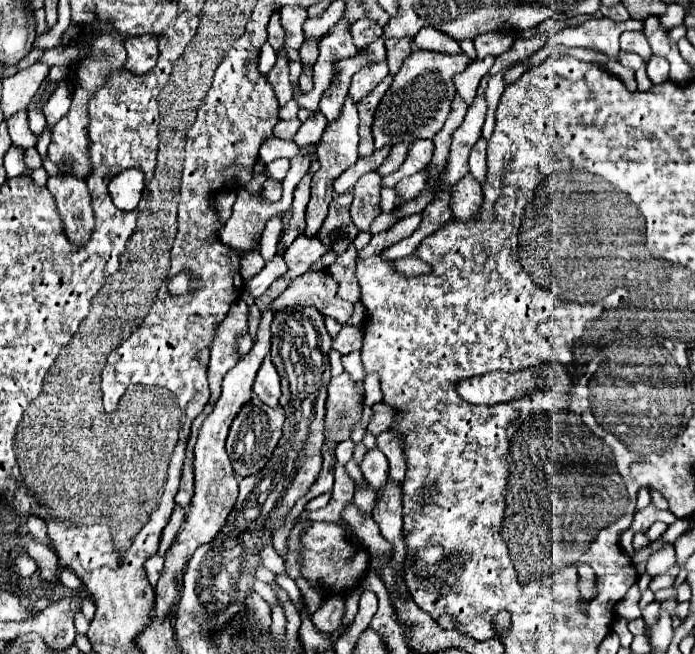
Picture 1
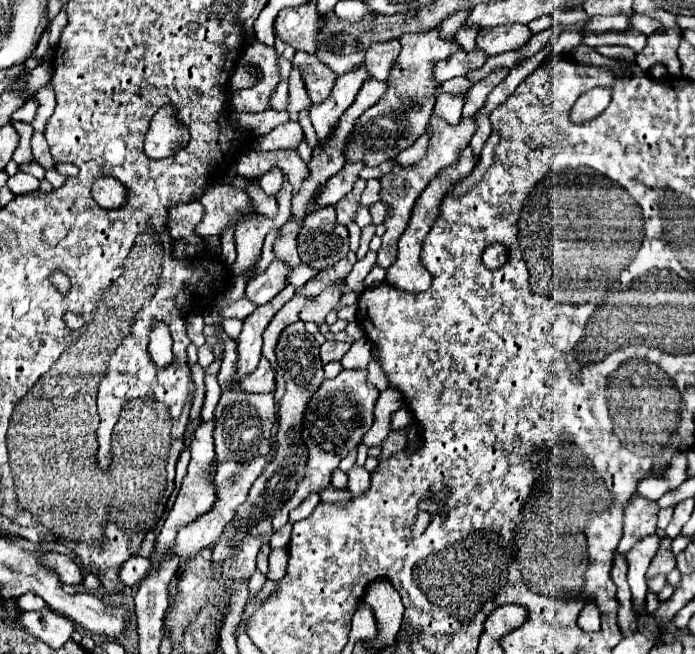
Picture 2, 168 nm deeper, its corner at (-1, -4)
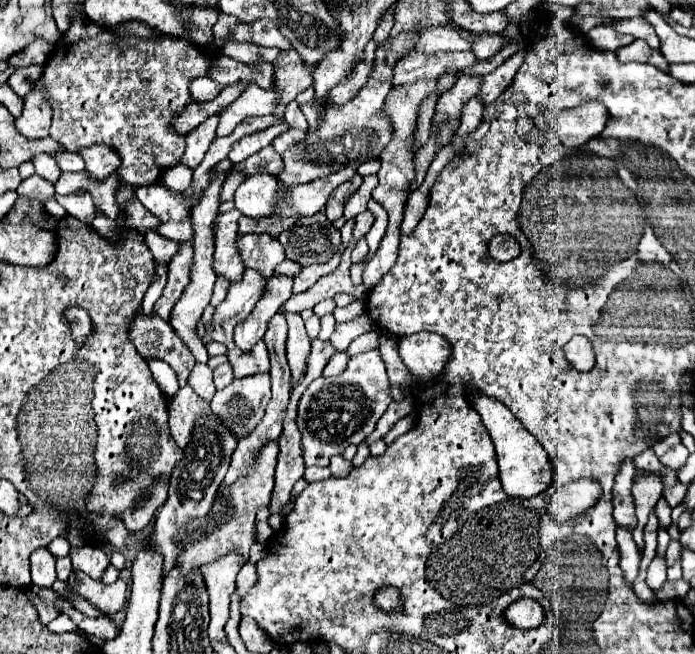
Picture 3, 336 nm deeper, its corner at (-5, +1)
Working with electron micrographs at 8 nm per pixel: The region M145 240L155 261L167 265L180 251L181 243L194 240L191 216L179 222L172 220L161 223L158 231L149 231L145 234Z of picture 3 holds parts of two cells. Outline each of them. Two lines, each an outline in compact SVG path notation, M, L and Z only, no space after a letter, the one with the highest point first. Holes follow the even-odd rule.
M191 216L179 222L175 222L175 220L163 222L159 226L157 233L180 243L193 242L194 227Z
M149 231L146 233L145 240L153 258L160 264L167 265L172 261L174 255L180 251L180 242L166 238L166 236L157 233L157 231Z

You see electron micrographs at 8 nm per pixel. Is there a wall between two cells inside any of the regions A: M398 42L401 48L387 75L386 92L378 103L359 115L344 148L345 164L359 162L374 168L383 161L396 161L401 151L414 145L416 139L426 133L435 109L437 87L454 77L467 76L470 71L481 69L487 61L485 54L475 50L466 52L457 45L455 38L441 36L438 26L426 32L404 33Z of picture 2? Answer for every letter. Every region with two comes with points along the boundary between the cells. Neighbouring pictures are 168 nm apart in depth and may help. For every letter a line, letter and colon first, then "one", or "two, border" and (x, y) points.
A: two, border (460, 49), (452, 52), (444, 59), (440, 59), (433, 66), (432, 77), (439, 85)

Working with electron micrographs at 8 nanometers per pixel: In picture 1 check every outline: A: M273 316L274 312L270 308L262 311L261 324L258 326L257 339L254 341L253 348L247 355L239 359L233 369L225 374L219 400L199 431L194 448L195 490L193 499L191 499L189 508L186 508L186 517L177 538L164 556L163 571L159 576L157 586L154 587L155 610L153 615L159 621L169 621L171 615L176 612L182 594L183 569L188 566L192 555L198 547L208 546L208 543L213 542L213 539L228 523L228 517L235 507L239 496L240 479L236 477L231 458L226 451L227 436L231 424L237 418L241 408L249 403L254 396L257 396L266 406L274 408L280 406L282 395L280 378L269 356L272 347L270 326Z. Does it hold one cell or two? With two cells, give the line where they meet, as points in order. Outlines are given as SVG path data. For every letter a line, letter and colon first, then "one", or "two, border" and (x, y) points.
A: two, border (268, 354), (256, 372), (252, 385), (254, 395)

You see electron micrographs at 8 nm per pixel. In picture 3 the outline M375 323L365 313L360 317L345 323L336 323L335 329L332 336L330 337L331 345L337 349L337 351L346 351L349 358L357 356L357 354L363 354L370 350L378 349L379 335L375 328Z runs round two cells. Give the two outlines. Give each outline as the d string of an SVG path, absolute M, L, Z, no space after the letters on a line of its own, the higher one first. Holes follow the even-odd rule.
M364 313L350 322L336 323L336 330L334 330L329 341L337 351L344 352L354 339L358 339L359 336L367 334L370 330L374 329L375 326L373 320Z
M372 329L367 334L359 336L358 339L354 339L353 342L350 343L350 346L348 346L348 349L346 349L346 354L349 358L352 358L352 356L357 356L357 354L363 354L364 352L378 349L378 345L378 332Z

